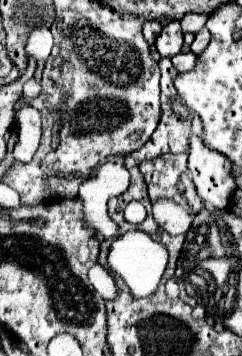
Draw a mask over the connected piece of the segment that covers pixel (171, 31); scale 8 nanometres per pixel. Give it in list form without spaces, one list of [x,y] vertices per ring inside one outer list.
[[[177,20],[163,26],[155,46],[157,46],[161,56],[169,56],[169,58],[181,52],[181,48],[183,48],[183,32],[181,32],[181,26],[179,26]]]

